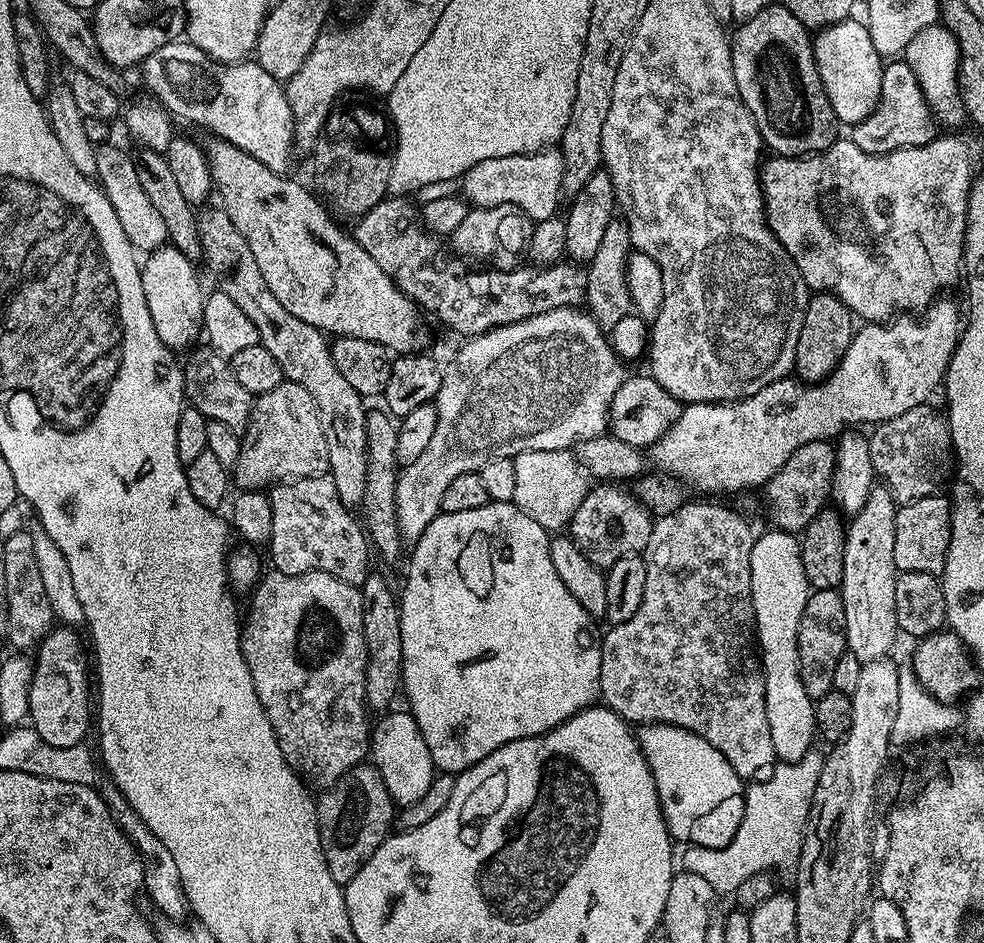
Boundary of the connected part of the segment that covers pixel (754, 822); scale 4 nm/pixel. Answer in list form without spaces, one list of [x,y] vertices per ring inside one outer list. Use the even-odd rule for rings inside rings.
[[[808,752],[793,764],[777,763],[770,778],[749,783],[744,793],[744,813],[738,834],[734,834],[732,841],[721,848],[685,847],[683,867],[698,874],[698,878],[706,878],[717,894],[735,893],[736,888],[750,878],[750,874],[772,872],[776,868],[795,869],[814,790],[824,765],[824,756],[818,752]]]

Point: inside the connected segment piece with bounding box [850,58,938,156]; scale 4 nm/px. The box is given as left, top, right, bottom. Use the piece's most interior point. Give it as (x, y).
(902, 118)

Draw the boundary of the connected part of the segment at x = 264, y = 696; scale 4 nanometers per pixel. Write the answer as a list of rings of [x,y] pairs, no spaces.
[[[268,570],[261,575],[254,591],[251,593],[252,605],[248,608],[248,616],[243,617],[240,629],[240,645],[246,658],[246,666],[250,670],[250,678],[254,678],[254,690],[258,690],[258,698],[270,718],[270,726],[276,735],[278,746],[289,766],[296,771],[309,785],[317,789],[327,790],[342,778],[350,769],[356,767],[370,752],[370,709],[366,698],[366,662],[368,647],[366,634],[362,630],[362,594],[359,587],[347,584],[325,572],[307,572],[306,574],[282,574]]]

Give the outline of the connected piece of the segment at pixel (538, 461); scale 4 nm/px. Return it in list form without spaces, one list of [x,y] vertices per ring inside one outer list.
[[[534,450],[520,452],[512,460],[514,466],[514,498],[511,503],[517,504],[522,514],[530,514],[538,526],[549,530],[560,530],[563,526],[571,525],[578,506],[582,506],[582,498],[586,498],[590,487],[590,477],[571,451],[565,450]]]

